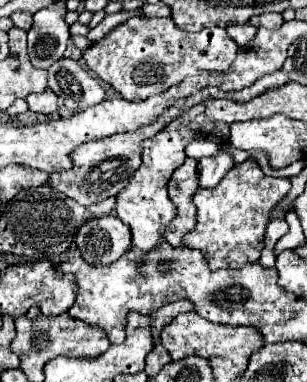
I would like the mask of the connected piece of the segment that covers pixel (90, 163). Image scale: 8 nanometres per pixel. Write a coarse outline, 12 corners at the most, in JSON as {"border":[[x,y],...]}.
{"border":[[220,88],[178,100],[154,124],[80,144],[48,186],[82,206],[116,196],[140,166],[142,142]]}

